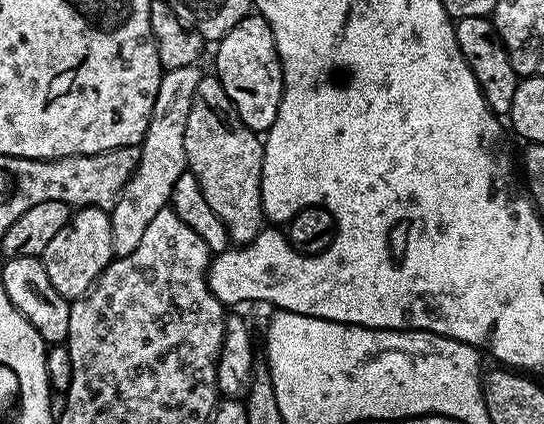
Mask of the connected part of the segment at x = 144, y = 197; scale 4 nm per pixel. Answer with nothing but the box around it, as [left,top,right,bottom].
[109,65,203,257]

